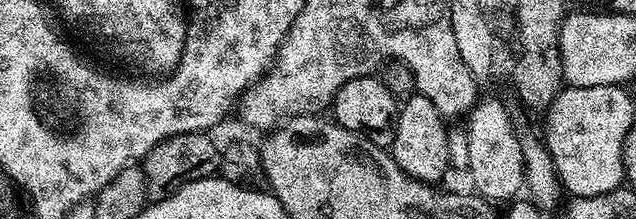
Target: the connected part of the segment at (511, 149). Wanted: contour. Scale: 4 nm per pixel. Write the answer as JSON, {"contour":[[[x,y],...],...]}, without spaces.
{"contour":[[[481,98],[466,116],[468,122],[468,171],[472,174],[475,194],[489,201],[512,201],[524,187],[524,158],[521,136],[516,135],[512,121],[496,99]]]}

